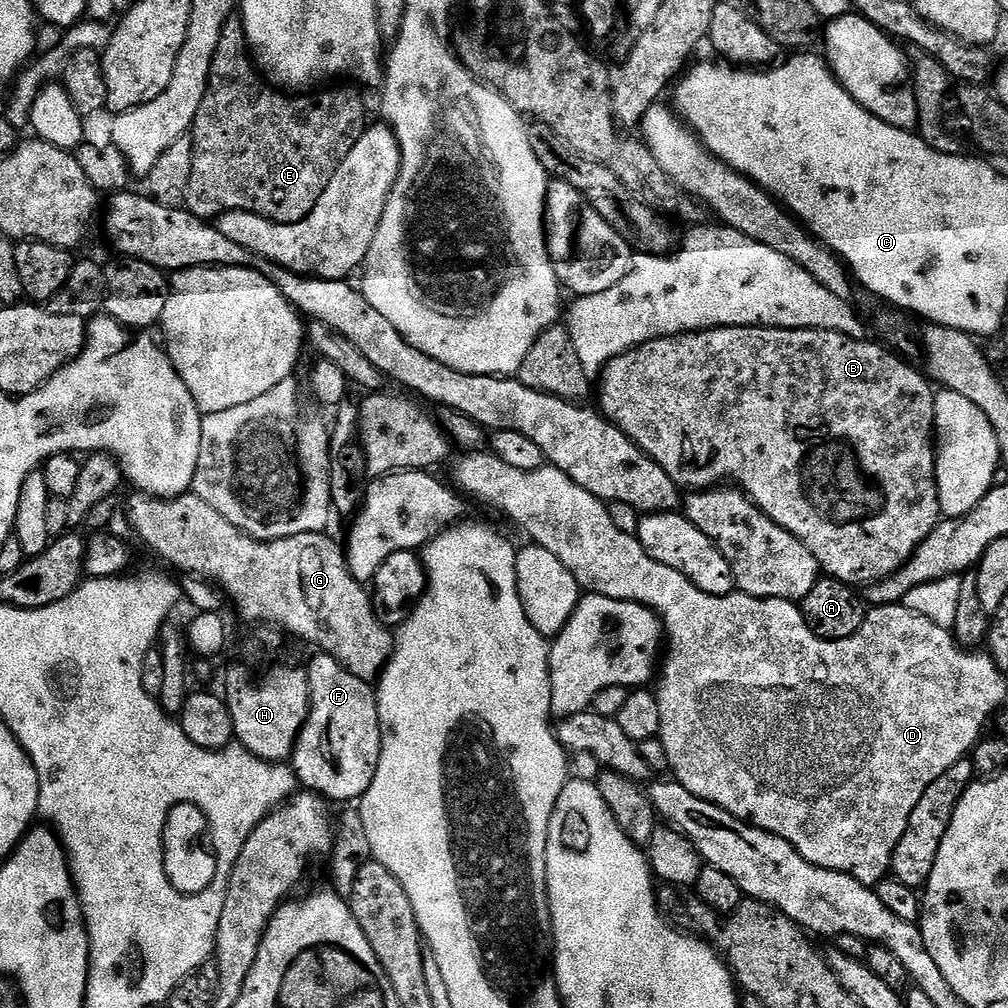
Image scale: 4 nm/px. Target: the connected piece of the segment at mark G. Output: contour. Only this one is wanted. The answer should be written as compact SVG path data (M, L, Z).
M139 490L131 493L133 496L128 500L128 518L131 526L136 530L141 540L164 561L174 566L176 569L186 572L185 575L193 576L199 579L206 579L213 582L221 593L236 607L236 612L244 620L249 620L253 626L275 626L277 629L287 631L292 636L297 636L300 640L305 640L308 644L313 644L316 650L319 650L325 656L333 656L342 666L346 666L346 670L350 670L350 674L354 674L358 678L369 682L375 681L384 668L388 665L388 659L392 656L392 646L394 643L393 633L387 624L382 623L376 617L376 611L372 609L372 598L369 589L365 587L361 581L354 578L354 574L350 574L348 569L348 558L345 549L335 540L334 537L328 536L327 531L311 532L310 534L294 534L290 538L282 538L281 540L256 540L252 536L248 536L242 530L238 530L238 526L234 526L234 522L229 522L226 518L222 518L210 503L204 502L202 498L195 494L185 494L182 496L148 496Z

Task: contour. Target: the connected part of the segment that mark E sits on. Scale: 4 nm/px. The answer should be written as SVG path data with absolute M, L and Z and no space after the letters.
M233 18L226 22L222 30L222 38L218 38L218 50L214 54L214 62L210 62L210 74L208 75L208 85L206 94L202 98L202 106L198 106L198 114L192 123L192 149L194 150L194 170L190 170L190 186L186 186L186 198L183 207L188 209L190 214L194 214L200 220L209 222L215 221L222 214L233 212L234 210L246 210L250 214L258 214L267 220L273 220L279 224L297 224L302 222L318 206L318 198L322 198L322 190L330 183L330 178L334 178L338 166L354 150L354 142L362 138L366 127L364 121L364 100L352 88L332 88L329 92L317 91L315 94L289 94L284 90L277 90L271 84L265 82L259 71L254 67L254 61L250 55L248 39L244 33L243 19Z

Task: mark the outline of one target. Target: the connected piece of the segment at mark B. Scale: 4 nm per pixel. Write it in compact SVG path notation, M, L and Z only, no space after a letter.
M705 328L702 332L682 332L678 336L663 336L657 340L639 344L637 348L631 348L629 352L623 352L620 356L614 357L604 367L603 373L598 380L598 383L600 383L600 404L598 403L598 408L607 420L615 424L617 428L622 429L648 457L654 462L658 462L658 466L662 466L662 470L666 470L666 474L670 474L672 481L681 489L703 490L705 488L715 488L721 482L734 482L735 487L739 488L742 492L747 492L749 498L770 519L778 522L778 526L790 530L790 534L794 534L794 538L798 538L806 546L806 550L810 550L810 554L814 554L814 558L820 564L821 573L825 577L840 580L844 584L853 586L876 584L879 580L886 579L887 576L893 576L909 560L914 554L914 550L918 550L920 543L940 523L942 513L940 511L940 499L938 498L938 486L936 485L937 449L934 447L934 429L936 427L936 423L934 422L934 402L936 401L936 392L930 383L929 377L921 369L920 373L918 369L911 368L908 365L911 363L907 359L901 358L895 351L885 347L883 343L880 343L881 345L871 344L870 340L868 338L855 340L849 336L843 336L840 332L831 332L825 328Z

